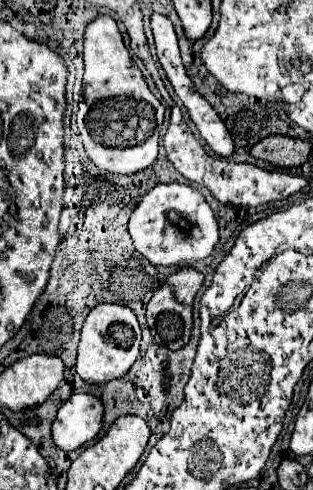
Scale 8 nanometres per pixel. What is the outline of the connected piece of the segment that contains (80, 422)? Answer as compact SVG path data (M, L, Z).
M87 393L71 395L57 411L51 433L53 441L63 451L73 451L79 445L97 437L103 427L103 403Z

